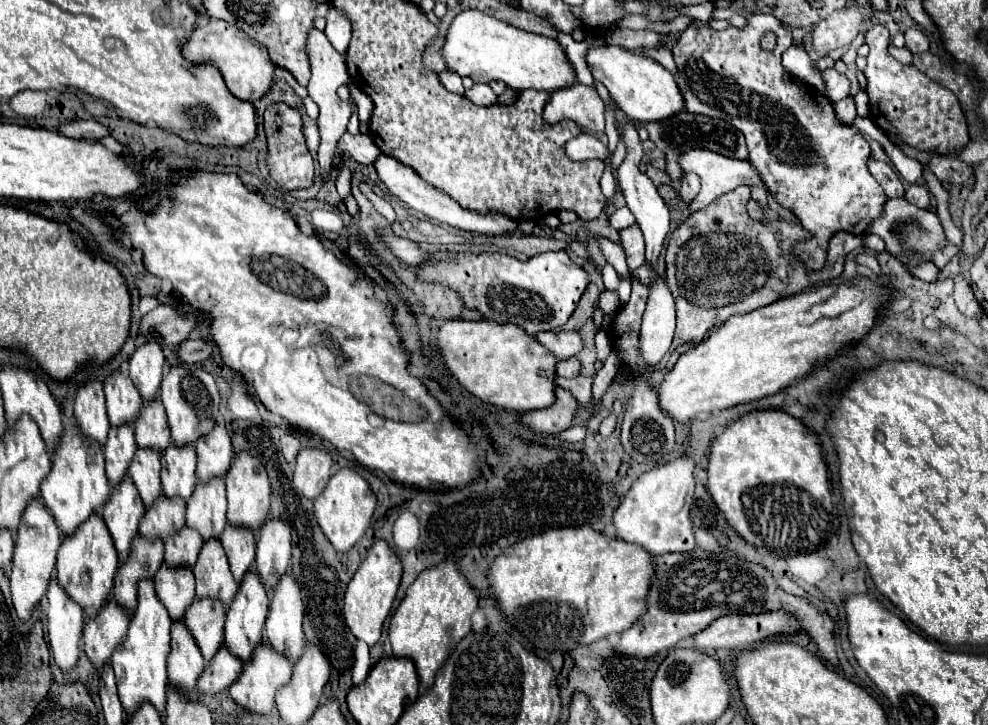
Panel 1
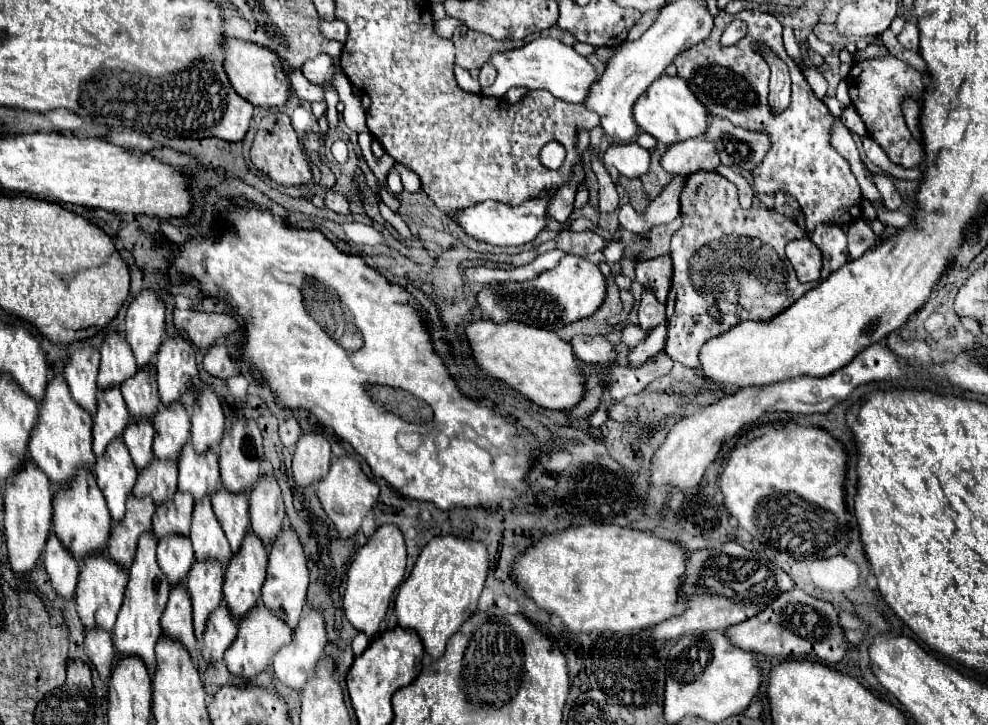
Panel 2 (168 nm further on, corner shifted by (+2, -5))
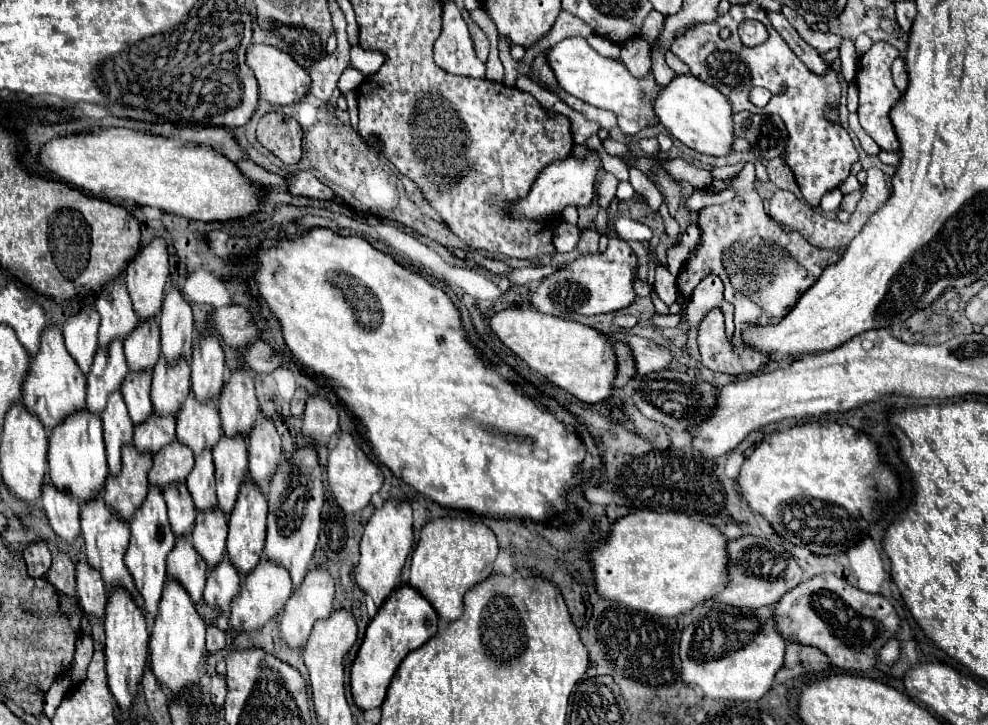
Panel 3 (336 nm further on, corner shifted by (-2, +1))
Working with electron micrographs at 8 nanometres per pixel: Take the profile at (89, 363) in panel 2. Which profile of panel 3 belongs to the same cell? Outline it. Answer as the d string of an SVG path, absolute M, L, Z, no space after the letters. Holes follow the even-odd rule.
M92 305L82 307L64 323L66 349L84 375L88 375L88 371L92 369L92 361L98 349L98 327L100 317Z

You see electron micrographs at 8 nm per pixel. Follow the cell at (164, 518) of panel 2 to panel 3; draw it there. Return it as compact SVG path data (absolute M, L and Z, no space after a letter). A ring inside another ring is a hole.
M170 445L162 457L154 457L154 467L150 471L150 485L158 489L166 489L168 485L180 485L186 483L190 471L194 467L194 457L184 445Z

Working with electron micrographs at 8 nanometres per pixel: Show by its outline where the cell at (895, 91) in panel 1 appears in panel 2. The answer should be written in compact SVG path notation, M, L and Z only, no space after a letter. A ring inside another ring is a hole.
M886 55L880 59L866 59L866 61L854 63L848 75L848 85L850 85L852 105L862 117L862 123L866 125L868 135L886 151L886 155L896 165L906 169L920 165L924 160L924 149L906 127L900 103L904 95L912 95L918 103L922 103L922 93L926 89L922 73L914 71L910 65L902 63L896 57Z

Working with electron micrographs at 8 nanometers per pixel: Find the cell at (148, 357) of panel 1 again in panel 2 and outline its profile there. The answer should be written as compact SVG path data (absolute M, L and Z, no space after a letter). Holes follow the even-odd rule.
M142 289L128 305L126 339L140 367L152 363L158 353L164 335L164 309L164 301L152 289Z

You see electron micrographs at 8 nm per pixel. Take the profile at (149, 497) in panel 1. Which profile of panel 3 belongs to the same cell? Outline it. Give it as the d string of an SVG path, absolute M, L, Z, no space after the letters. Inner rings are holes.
M126 375L126 385L122 385L124 403L132 423L138 427L152 417L152 399L150 399L150 377L130 377Z

